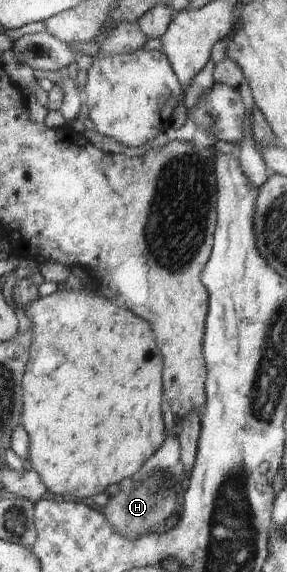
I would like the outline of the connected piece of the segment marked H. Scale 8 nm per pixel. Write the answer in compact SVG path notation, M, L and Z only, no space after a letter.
M166 435L162 447L130 477L122 479L118 483L119 489L112 495L112 497L107 496L104 492L99 493L92 497L96 506L104 506L104 515L106 516L106 521L108 521L109 526L118 531L120 535L124 535L126 539L140 539L142 535L148 535L152 531L160 532L163 530L163 523L168 519L174 509L176 509L176 485L180 482L182 478L182 468L180 466L180 445L176 435Z

